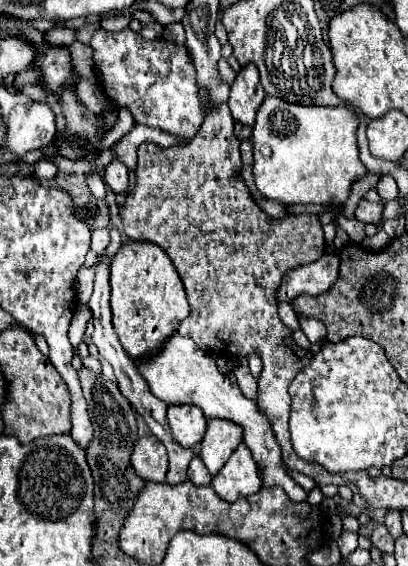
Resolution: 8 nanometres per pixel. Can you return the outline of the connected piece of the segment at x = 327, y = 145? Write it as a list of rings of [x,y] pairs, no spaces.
[[[266,97],[252,131],[258,191],[266,199],[284,205],[346,203],[352,183],[368,173],[358,157],[356,131],[358,117],[350,107],[296,105],[278,97]]]

